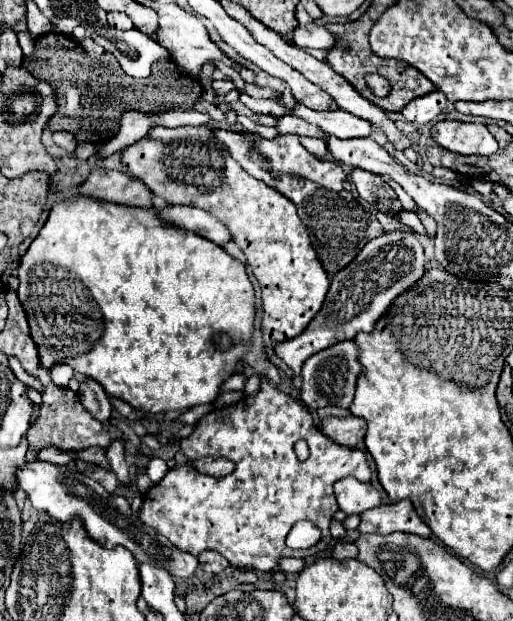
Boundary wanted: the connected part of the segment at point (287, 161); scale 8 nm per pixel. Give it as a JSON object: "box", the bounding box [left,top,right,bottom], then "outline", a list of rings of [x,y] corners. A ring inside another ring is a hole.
{"box":[242,133,346,193],"outline":[[[242,133],[242,137],[246,137],[246,141],[252,145],[252,149],[256,149],[260,153],[260,157],[268,163],[268,169],[272,171],[272,177],[282,177],[282,175],[302,177],[302,179],[312,181],[312,183],[316,183],[324,189],[330,189],[334,193],[340,193],[344,189],[344,183],[346,183],[344,169],[336,161],[326,161],[326,159],[318,159],[316,155],[312,155],[300,143],[298,135],[278,135],[274,139],[264,139],[264,137],[254,135],[254,133]]]}

